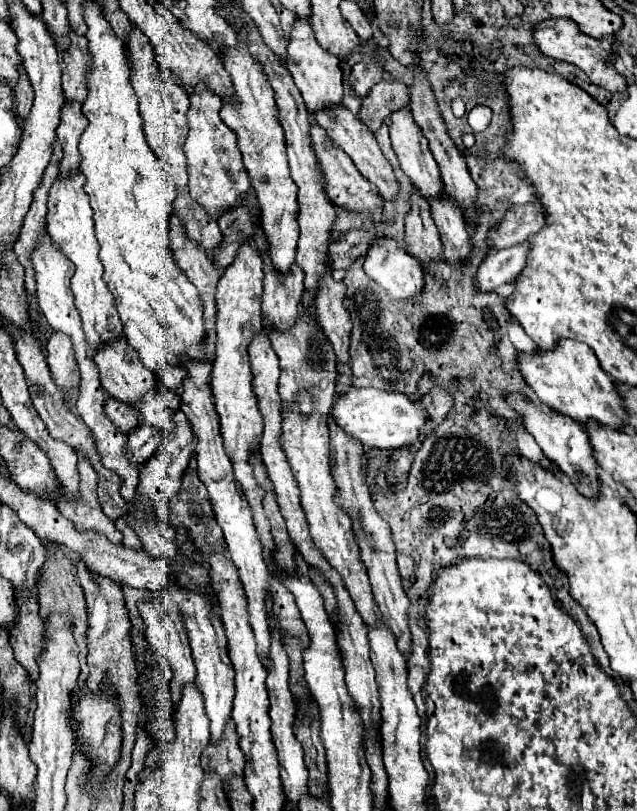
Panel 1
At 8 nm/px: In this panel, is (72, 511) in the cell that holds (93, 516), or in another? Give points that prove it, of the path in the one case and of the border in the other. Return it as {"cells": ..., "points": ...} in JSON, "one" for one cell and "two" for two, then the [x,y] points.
{"cells":"one","points":[[73,517]]}

